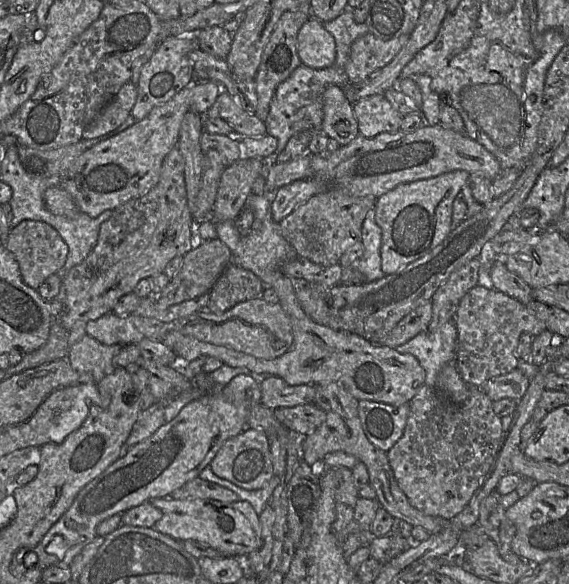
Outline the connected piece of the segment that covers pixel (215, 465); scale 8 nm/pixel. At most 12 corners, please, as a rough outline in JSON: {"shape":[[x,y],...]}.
{"shape":[[247,427],[222,445],[218,477],[258,490],[274,476],[269,438]]}

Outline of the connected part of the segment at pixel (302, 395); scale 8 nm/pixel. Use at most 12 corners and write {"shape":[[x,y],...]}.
{"shape":[[262,379],[260,404],[272,410],[313,404],[315,385]]}

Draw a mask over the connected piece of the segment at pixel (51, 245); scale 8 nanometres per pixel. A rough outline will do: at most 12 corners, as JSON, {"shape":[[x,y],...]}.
{"shape":[[23,220],[4,245],[35,290],[62,270],[68,247],[49,224]]}

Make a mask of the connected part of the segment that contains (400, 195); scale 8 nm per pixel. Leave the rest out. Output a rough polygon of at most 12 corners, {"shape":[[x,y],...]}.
{"shape":[[469,173],[403,183],[378,197],[381,268],[440,245]]}

